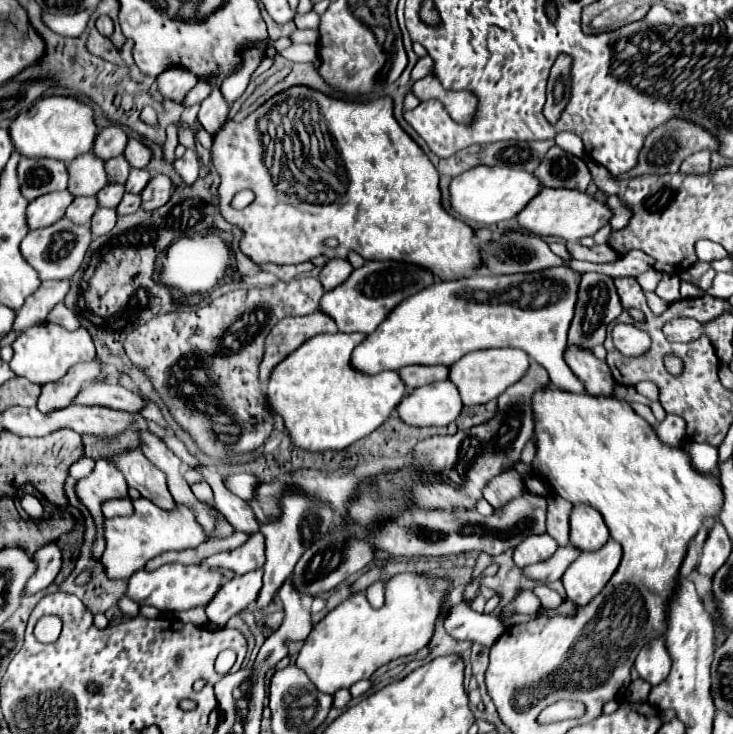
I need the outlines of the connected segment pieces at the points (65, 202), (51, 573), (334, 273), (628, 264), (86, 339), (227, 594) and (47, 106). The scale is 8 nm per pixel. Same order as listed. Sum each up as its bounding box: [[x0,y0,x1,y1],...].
[[28,191,74,229],[26,543,62,595],[320,259,354,291],[576,251,654,279],[10,323,96,383],[206,569,264,627],[10,97,98,163]]

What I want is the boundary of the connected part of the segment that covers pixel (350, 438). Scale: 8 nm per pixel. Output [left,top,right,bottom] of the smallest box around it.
[268,331,406,451]

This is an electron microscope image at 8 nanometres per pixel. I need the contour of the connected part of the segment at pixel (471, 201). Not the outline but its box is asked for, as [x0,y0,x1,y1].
[450,167,542,225]

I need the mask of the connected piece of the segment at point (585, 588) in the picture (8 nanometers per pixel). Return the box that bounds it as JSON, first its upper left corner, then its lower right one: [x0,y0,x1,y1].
[562,539,622,605]

